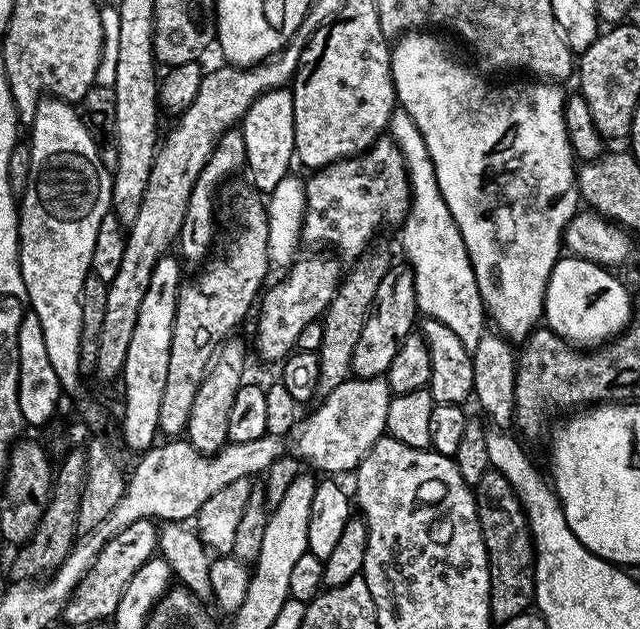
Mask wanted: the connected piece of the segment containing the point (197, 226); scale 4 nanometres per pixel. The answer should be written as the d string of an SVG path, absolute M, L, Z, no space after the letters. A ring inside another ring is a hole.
M242 129L226 130L221 140L217 140L205 168L201 168L201 176L197 176L197 184L193 184L193 196L189 196L189 208L185 208L185 220L181 224L181 232L177 239L177 250L180 250L178 253L184 263L199 261L202 263L212 253L211 245L215 242L215 197L219 192L221 194L221 187L228 181L226 178L230 174L244 169L246 160L245 136Z

